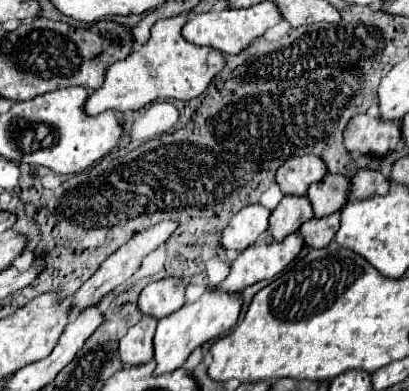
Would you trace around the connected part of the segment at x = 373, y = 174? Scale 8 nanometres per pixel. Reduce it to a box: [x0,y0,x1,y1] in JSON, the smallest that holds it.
[349,169,391,203]

